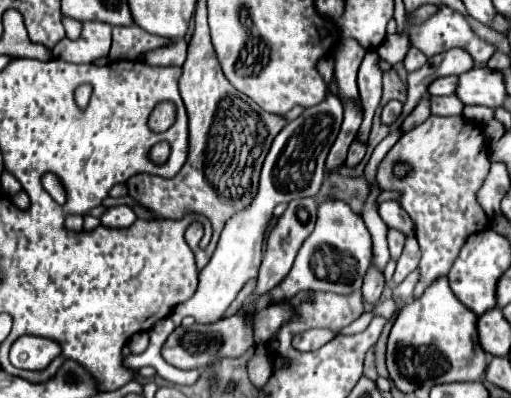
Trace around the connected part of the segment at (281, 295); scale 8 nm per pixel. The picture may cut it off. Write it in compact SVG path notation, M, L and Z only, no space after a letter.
M325 201L319 211L317 211L317 223L315 223L315 229L313 233L303 241L297 257L295 257L295 263L289 271L289 275L271 291L271 297L275 303L279 301L289 301L293 295L297 295L299 291L307 291L307 289L313 289L313 291L329 291L329 293L337 293L337 295L351 295L353 291L361 291L361 285L363 285L363 279L367 275L367 269L371 265L371 257L373 257L373 251L371 251L371 233L365 225L365 221L361 219L361 215L353 213L343 201Z

